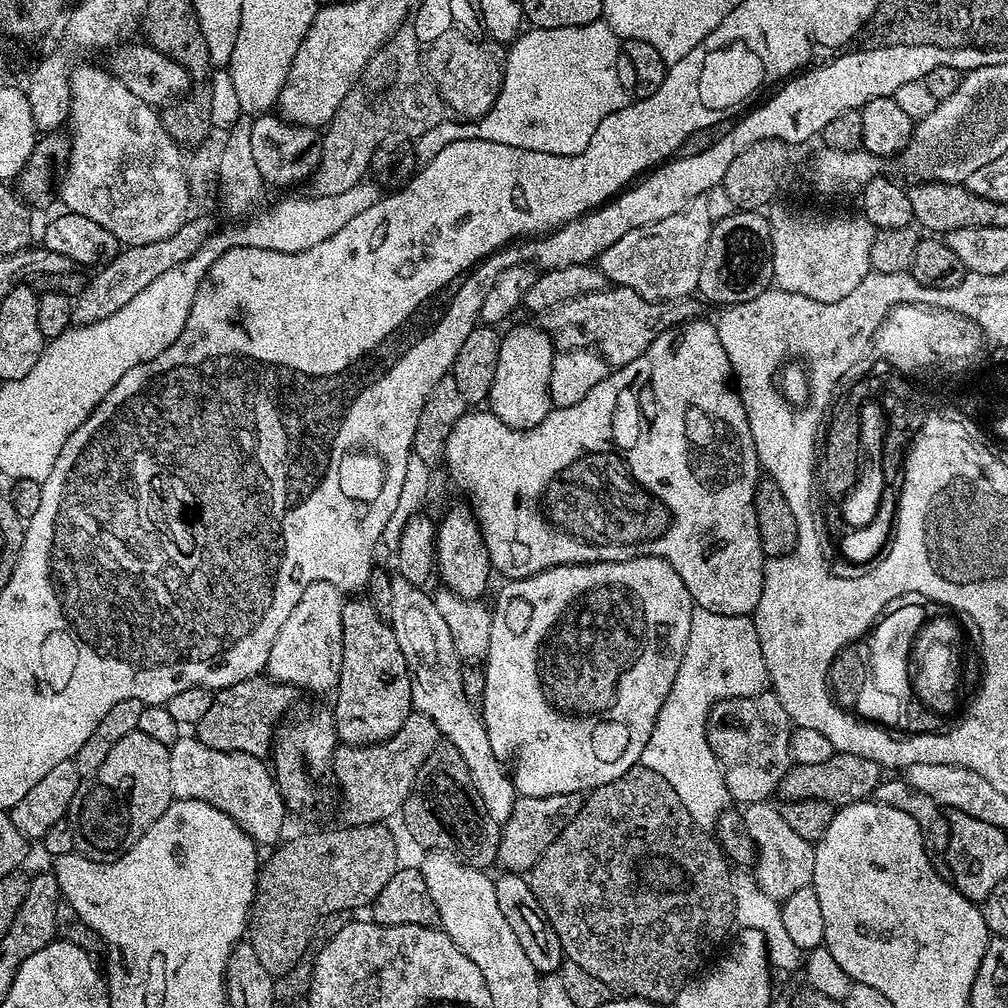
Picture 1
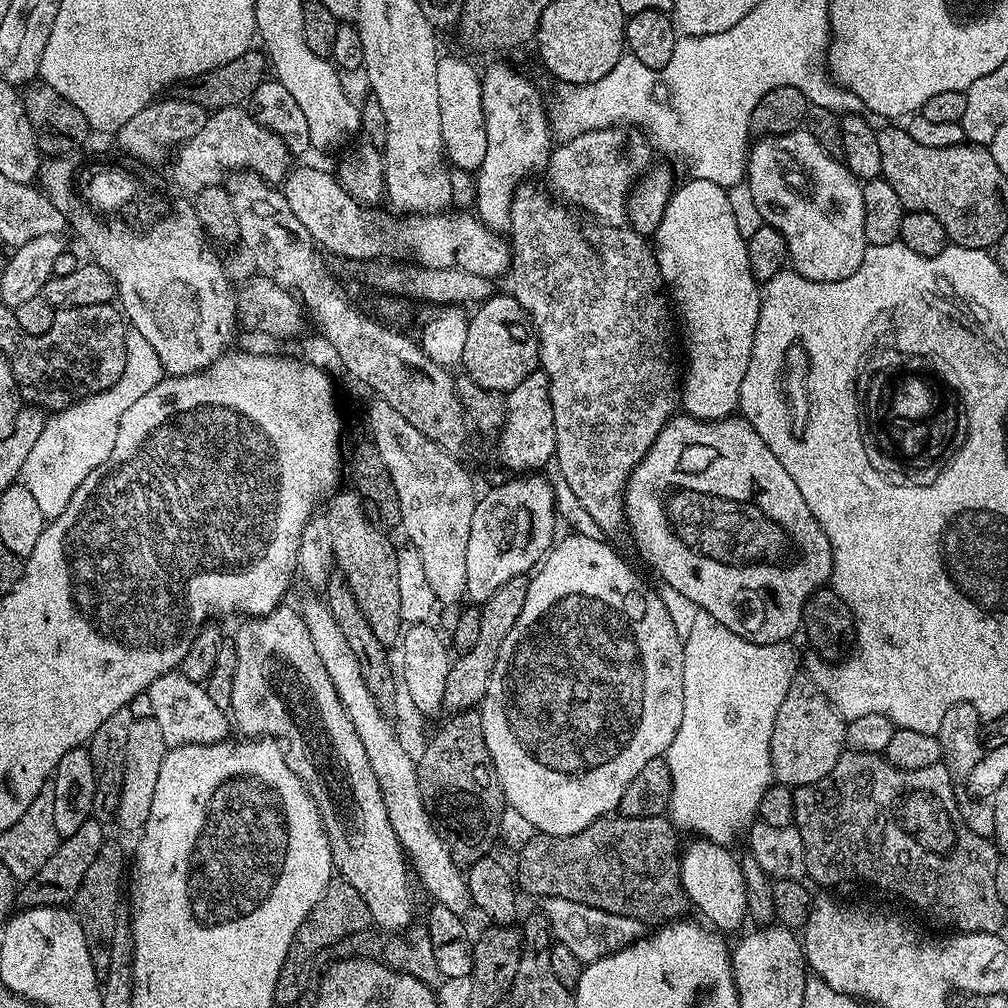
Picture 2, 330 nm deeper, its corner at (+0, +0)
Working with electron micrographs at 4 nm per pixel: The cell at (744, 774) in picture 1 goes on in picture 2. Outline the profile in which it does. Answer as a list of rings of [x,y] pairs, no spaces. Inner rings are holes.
[[[793,679],[790,690],[786,690],[786,698],[782,698],[782,706],[778,706],[778,714],[774,718],[774,730],[770,738],[773,777],[793,789],[826,778],[826,774],[834,770],[834,762],[838,762],[840,753],[845,751],[845,727],[844,717],[824,697],[823,690],[812,679]]]

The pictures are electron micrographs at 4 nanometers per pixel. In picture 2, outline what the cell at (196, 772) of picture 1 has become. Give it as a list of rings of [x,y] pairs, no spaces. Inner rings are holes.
[[[177,670],[153,680],[147,693],[152,707],[152,719],[156,720],[158,727],[162,729],[165,745],[218,744],[221,740],[229,739],[229,717],[225,709],[214,706],[204,684],[190,682],[190,678],[186,678]]]

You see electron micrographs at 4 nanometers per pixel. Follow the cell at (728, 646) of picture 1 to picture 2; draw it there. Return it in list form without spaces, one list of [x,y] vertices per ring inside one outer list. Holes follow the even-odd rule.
[[[697,611],[695,613],[696,617],[692,620],[692,625],[689,626],[688,632],[683,633],[682,639],[684,642],[684,665],[682,666],[682,726],[678,726],[678,734],[674,734],[674,742],[670,742],[666,753],[666,759],[668,765],[670,766],[670,782],[672,783],[672,793],[670,794],[670,802],[668,807],[670,809],[671,819],[674,821],[675,827],[677,829],[685,828],[686,831],[692,832],[688,834],[695,834],[701,840],[710,840],[713,844],[718,844],[721,846],[731,845],[731,840],[735,838],[736,835],[743,833],[745,829],[753,823],[754,817],[756,816],[756,811],[758,810],[758,802],[762,802],[762,794],[766,794],[766,790],[771,788],[774,783],[774,777],[772,774],[772,763],[770,762],[770,738],[772,737],[772,731],[774,730],[774,718],[778,714],[778,706],[782,706],[782,698],[786,698],[786,690],[790,690],[794,679],[794,673],[792,673],[792,644],[785,642],[783,644],[755,644],[750,642],[746,638],[742,638],[738,634],[734,634],[734,630],[726,630],[726,626],[722,626],[722,622],[718,622],[718,618],[710,618],[710,614],[705,612]]]

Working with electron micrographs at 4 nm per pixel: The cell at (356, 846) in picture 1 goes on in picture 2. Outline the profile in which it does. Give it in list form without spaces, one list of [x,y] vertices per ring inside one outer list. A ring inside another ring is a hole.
[[[341,879],[329,884],[323,898],[312,907],[310,914],[304,919],[299,930],[296,931],[294,942],[286,954],[286,962],[278,974],[278,982],[274,990],[276,1004],[280,1006],[282,1004],[288,1004],[288,1006],[296,1005],[302,990],[310,988],[308,967],[311,966],[312,959],[319,952],[326,951],[327,953],[337,940],[344,939],[347,935],[355,934],[371,924],[372,915],[370,910],[366,906],[366,902],[362,902],[362,894],[358,894],[358,890],[354,890],[354,886],[350,886]]]

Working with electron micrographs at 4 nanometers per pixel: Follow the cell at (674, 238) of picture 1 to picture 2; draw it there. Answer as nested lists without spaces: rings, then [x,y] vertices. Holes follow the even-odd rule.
[[[293,167],[282,184],[284,197],[294,213],[294,218],[306,226],[306,230],[312,236],[313,241],[325,253],[333,252],[336,256],[346,256],[350,260],[364,260],[372,262],[377,258],[392,258],[395,252],[409,252],[416,259],[417,265],[426,268],[457,268],[458,270],[470,270],[470,274],[487,276],[489,278],[503,277],[509,271],[512,263],[512,250],[509,241],[503,235],[490,230],[480,217],[468,212],[452,212],[445,210],[435,214],[410,214],[405,219],[395,215],[387,216],[380,212],[375,216],[371,207],[360,204],[340,184],[339,179],[331,171],[323,172],[320,168],[296,168]]]

